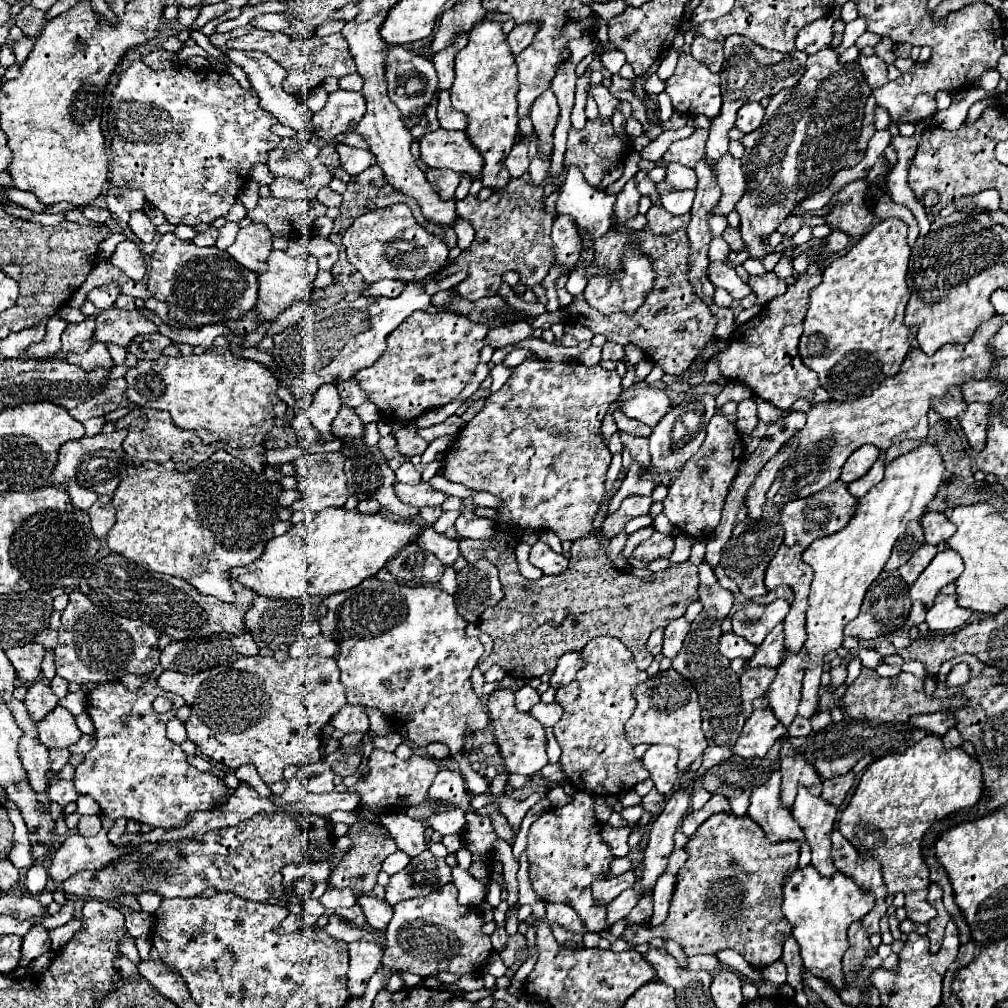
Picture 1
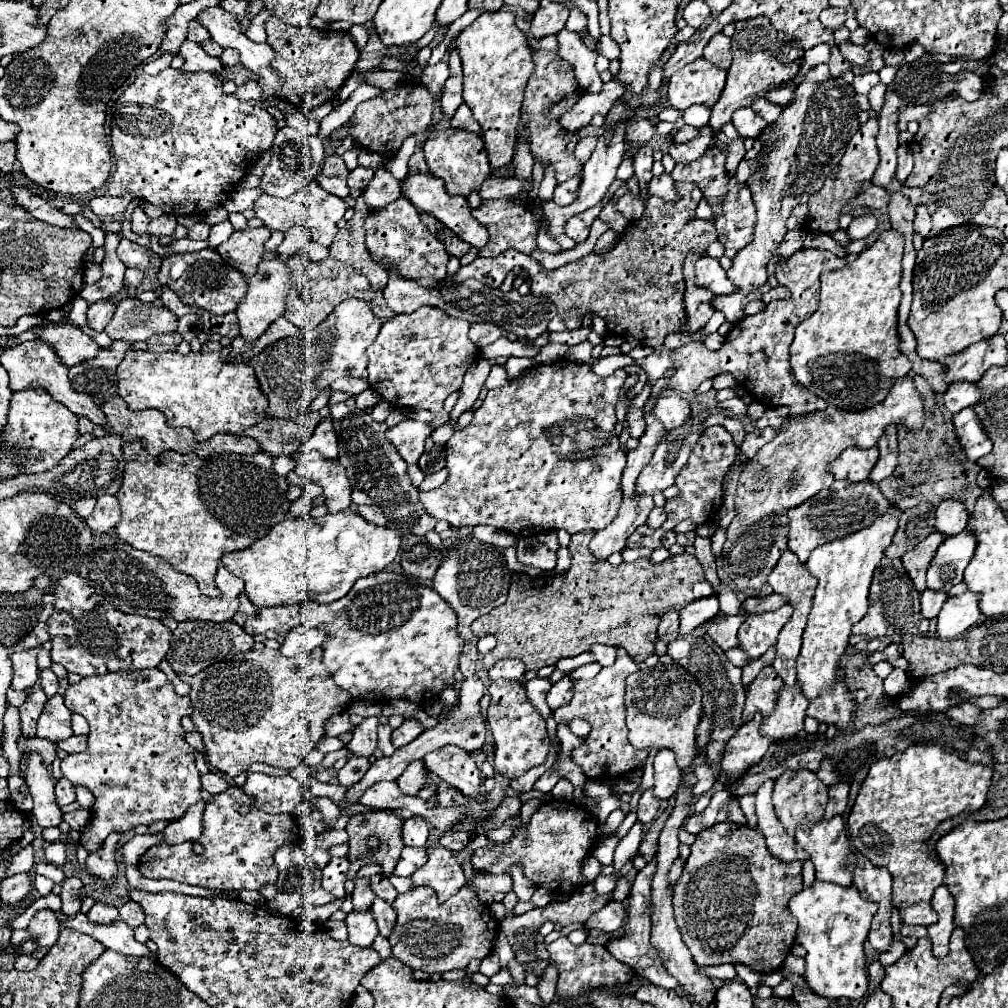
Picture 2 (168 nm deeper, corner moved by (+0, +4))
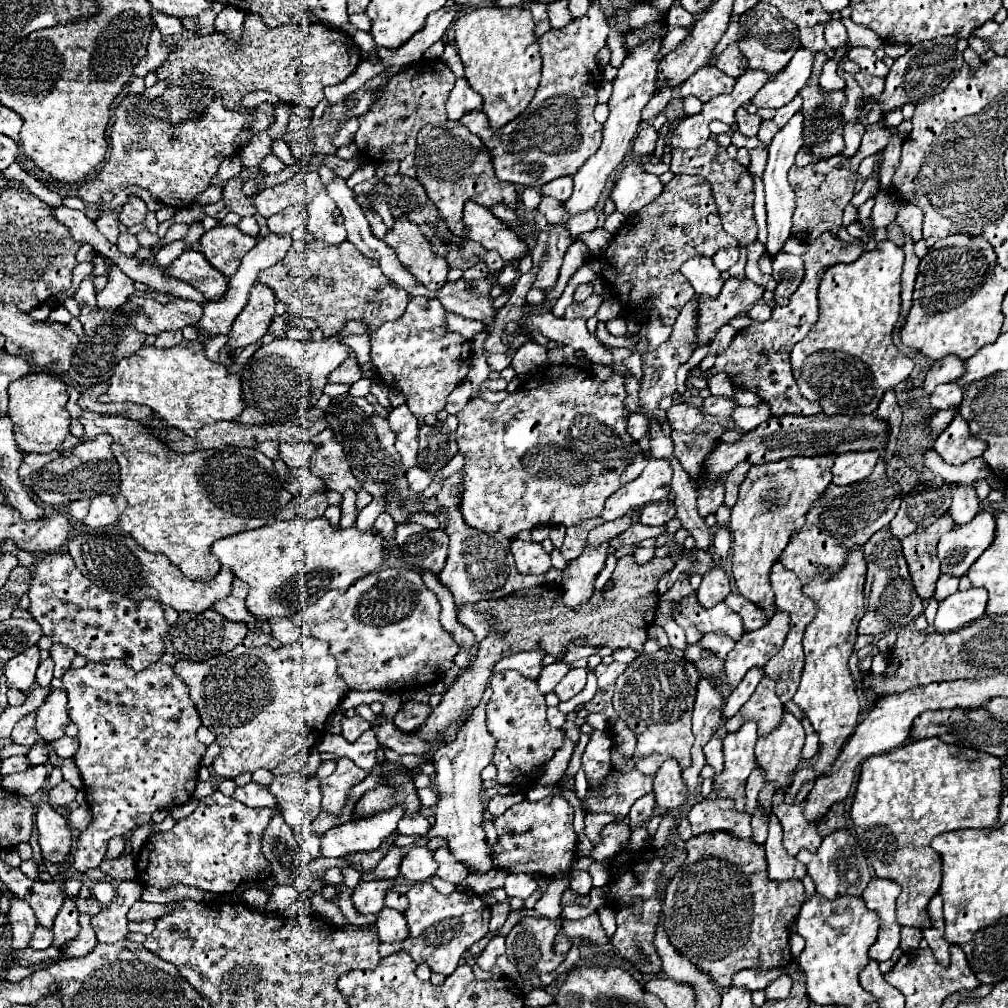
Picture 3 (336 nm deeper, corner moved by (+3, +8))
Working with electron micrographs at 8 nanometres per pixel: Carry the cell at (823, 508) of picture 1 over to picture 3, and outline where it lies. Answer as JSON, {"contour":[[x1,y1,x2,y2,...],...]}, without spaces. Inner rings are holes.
{"contour":[[880,459,872,475,868,475,868,479,860,483,848,487,830,483,828,489,812,503,812,511,806,513,806,523,802,525,802,529,792,533,792,539,782,551,780,561,790,571,794,571,804,585,810,583,820,565,826,567,826,571,838,571,840,563,844,563,848,547,864,545,876,531,880,531,894,519,900,507,900,495,900,485,886,475,884,459]]}

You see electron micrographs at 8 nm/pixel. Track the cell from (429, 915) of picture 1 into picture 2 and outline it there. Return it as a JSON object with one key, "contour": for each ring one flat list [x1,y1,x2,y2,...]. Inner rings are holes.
{"contour":[[415,887,403,893,393,903,397,911,397,925,389,937,393,957,401,959,411,969,421,969,425,973,445,973,453,969,463,969,471,959,483,959,493,951,493,941,497,937,497,919,491,915,489,907,479,901,479,897,461,887,445,903,437,901,431,887]]}

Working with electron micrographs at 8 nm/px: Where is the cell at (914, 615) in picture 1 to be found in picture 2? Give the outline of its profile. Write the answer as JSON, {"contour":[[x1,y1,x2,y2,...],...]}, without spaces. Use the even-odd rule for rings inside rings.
{"contour":[[925,589,923,595,921,595,921,613,925,619,933,619,939,615,943,603,947,601,949,593,947,591,931,591,931,589]]}

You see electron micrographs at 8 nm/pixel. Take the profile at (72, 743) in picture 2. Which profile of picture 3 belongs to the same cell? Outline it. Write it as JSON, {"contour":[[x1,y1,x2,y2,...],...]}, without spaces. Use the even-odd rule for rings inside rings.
{"contour":[[62,737,62,739,56,739,52,743,54,751,58,757,72,757,76,751,78,751,78,739,76,737]]}

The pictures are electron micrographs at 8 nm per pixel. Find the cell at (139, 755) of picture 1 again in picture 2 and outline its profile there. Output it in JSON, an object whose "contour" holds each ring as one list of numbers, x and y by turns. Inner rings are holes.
{"contour":[[161,669,115,671,83,677,65,691,65,705,71,713,83,715,91,725,87,751,61,759,63,777,73,785,87,787,95,795,89,831,79,837,79,843,83,843,89,853,93,853,95,847,101,847,111,833,125,833,137,825,149,827,161,819,175,821,187,811,187,807,201,801,201,775,195,767,195,749,185,741,185,731,181,727,181,719,193,711,191,699,177,695,173,683]]}

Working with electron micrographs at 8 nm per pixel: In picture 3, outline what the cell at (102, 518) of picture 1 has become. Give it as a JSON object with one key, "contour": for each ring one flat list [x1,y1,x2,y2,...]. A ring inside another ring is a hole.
{"contour":[[120,493,98,495,90,501,90,511,84,517,84,525,92,529,112,525,118,519,118,515,122,515,124,509,126,509,126,499]]}

